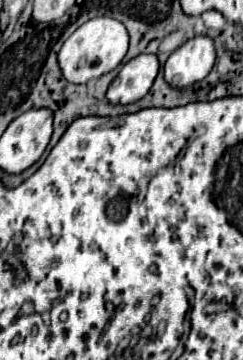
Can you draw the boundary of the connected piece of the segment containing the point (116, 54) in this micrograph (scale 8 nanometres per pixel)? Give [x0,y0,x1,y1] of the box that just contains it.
[58,17,128,85]

